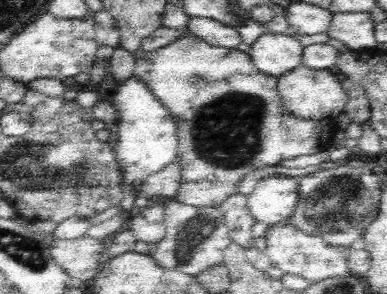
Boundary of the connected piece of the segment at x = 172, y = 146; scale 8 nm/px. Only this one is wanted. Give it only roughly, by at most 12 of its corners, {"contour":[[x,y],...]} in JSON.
{"contour":[[144,81],[115,84],[124,184],[177,160],[176,123]]}

